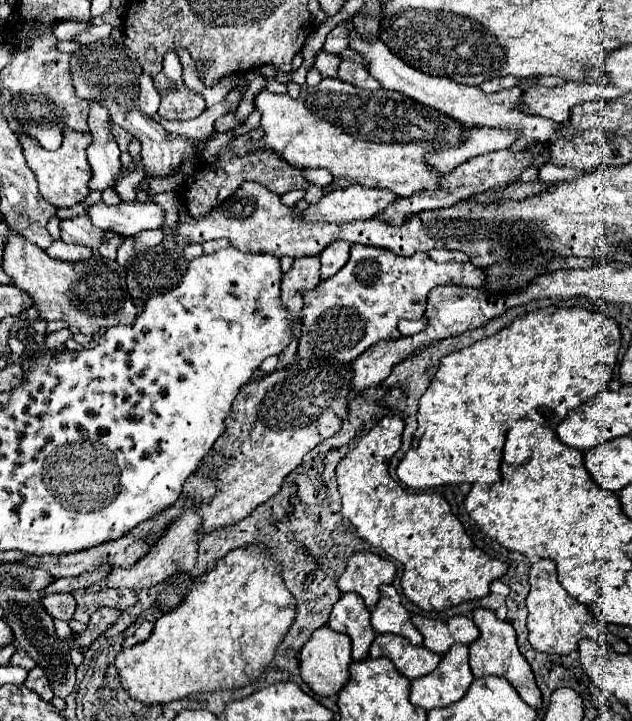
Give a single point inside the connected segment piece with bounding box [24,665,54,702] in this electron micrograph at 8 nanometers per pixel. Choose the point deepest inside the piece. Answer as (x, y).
(37, 681)

